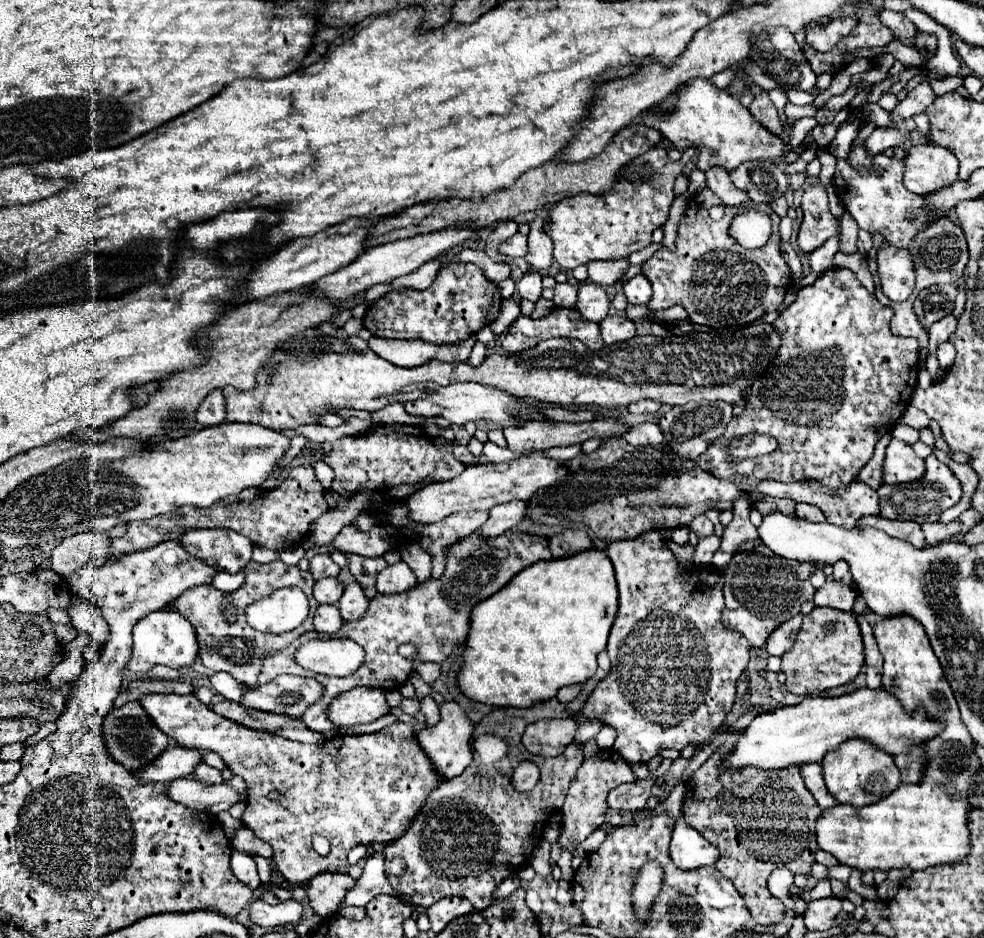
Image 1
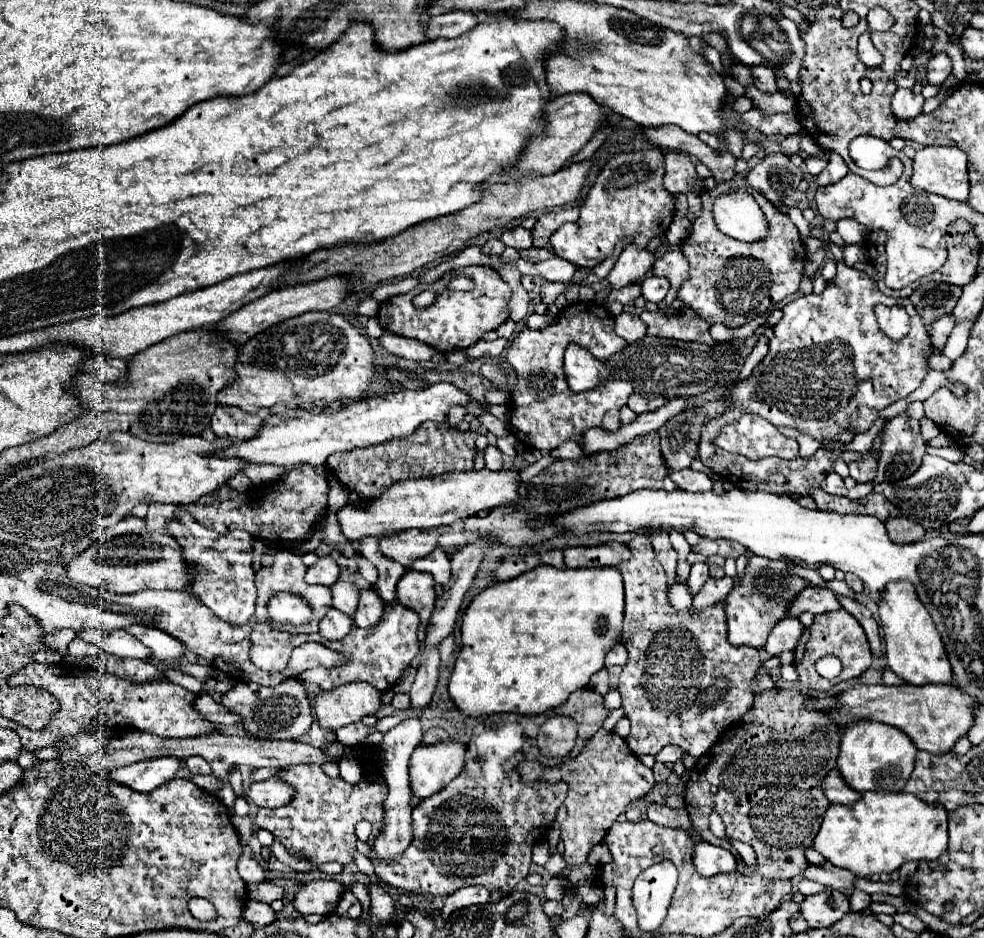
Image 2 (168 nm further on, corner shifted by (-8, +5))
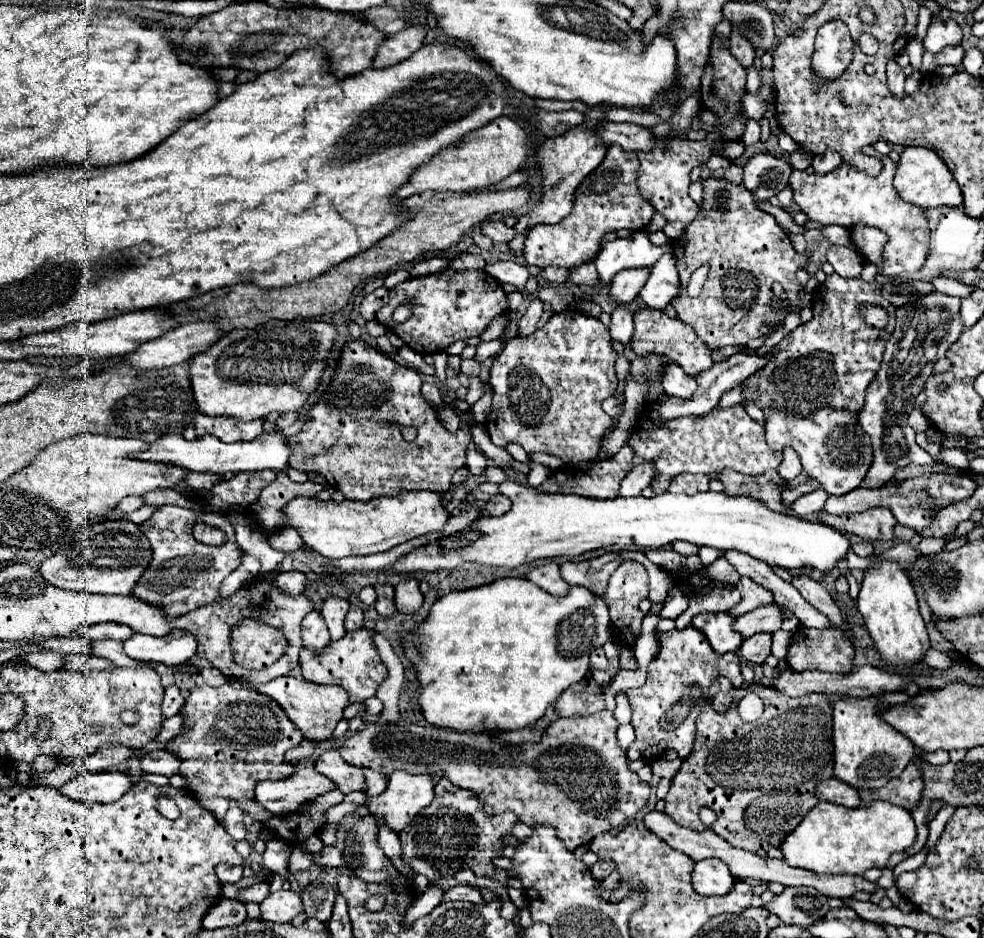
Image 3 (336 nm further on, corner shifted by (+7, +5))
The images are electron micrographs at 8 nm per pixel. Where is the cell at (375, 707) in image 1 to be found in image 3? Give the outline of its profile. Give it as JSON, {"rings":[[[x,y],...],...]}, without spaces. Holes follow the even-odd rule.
{"rings":[[[277,677],[269,683],[253,685],[247,679],[231,679],[229,681],[231,687],[247,687],[253,691],[259,691],[267,697],[271,697],[273,701],[277,701],[283,711],[287,713],[287,717],[295,723],[297,729],[301,729],[301,733],[305,735],[305,739],[313,739],[313,741],[329,741],[333,737],[335,725],[341,721],[343,717],[343,709],[349,705],[349,695],[345,693],[343,687],[335,687],[335,685],[317,685],[305,679],[295,679],[295,677]]]}

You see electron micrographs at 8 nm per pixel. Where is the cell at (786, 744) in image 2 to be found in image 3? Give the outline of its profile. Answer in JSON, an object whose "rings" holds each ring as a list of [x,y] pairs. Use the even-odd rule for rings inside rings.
{"rings":[[[717,677],[705,693],[705,703],[697,717],[697,737],[693,751],[679,773],[671,779],[671,789],[665,797],[665,813],[681,827],[693,831],[705,831],[703,821],[699,819],[699,809],[709,807],[715,811],[717,821],[711,825],[711,831],[723,837],[733,847],[753,851],[757,855],[767,855],[769,847],[779,847],[781,839],[789,835],[801,819],[817,805],[815,789],[821,781],[833,777],[833,719],[831,719],[831,703],[825,695],[803,695],[797,699],[789,699],[785,695],[777,695],[777,691],[769,691],[769,687],[749,685],[747,689],[735,689],[729,685],[725,677]],[[719,691],[727,691],[733,695],[733,705],[725,713],[715,713],[711,707],[711,697]],[[749,691],[757,693],[763,699],[765,711],[757,721],[743,721],[737,713],[737,701],[743,699]]]}

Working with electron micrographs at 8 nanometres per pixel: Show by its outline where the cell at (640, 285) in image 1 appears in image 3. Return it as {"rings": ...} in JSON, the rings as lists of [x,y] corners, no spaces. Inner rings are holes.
{"rings":[[[663,255],[653,267],[651,267],[651,275],[645,283],[645,287],[641,289],[641,299],[643,303],[647,303],[647,307],[651,309],[659,309],[665,311],[667,305],[673,303],[673,299],[677,299],[681,283],[679,283],[679,275],[675,269],[675,259],[673,255]]]}

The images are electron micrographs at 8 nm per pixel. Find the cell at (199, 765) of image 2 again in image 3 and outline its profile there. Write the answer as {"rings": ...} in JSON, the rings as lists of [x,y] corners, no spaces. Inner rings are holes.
{"rings":[[[151,751],[141,757],[139,767],[143,773],[159,773],[159,775],[171,777],[171,775],[179,773],[179,765],[181,765],[181,761],[175,755],[171,755],[169,751]]]}

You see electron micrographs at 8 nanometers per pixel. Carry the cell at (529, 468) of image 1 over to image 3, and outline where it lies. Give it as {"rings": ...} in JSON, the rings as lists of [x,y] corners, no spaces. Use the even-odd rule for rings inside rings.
{"rings":[[[403,491],[397,497],[371,499],[369,503],[361,501],[319,501],[315,497],[297,497],[285,505],[283,513],[287,517],[287,527],[295,529],[303,543],[329,559],[341,559],[349,555],[373,555],[389,551],[395,545],[401,545],[413,537],[443,531],[449,511],[441,503],[443,495],[425,493],[425,491]]]}

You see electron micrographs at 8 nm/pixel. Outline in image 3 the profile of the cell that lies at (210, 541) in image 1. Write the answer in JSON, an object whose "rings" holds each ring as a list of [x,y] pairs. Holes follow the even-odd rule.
{"rings":[[[175,505],[159,507],[159,511],[155,511],[151,519],[139,525],[141,533],[151,543],[153,559],[145,569],[145,573],[139,577],[131,595],[149,605],[161,607],[167,619],[177,619],[193,609],[203,607],[205,603],[217,601],[221,581],[241,565],[243,551],[237,547],[237,543],[229,541],[221,547],[207,547],[193,537],[193,525],[197,521],[205,521],[203,517],[213,517],[215,525],[223,525],[223,523],[229,525],[227,517],[219,513],[203,515],[203,513],[185,509],[185,507],[175,507]]]}

